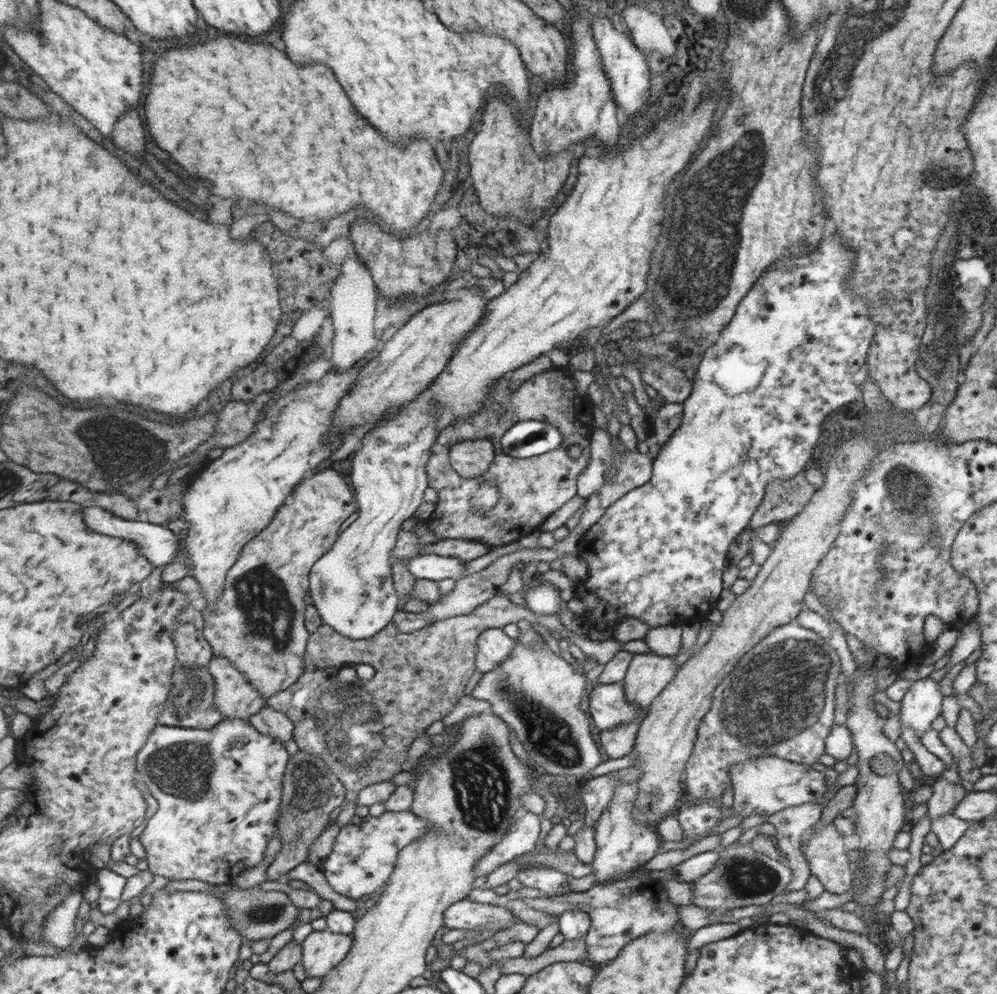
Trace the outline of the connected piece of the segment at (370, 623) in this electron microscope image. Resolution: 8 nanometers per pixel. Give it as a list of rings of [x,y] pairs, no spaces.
[[[426,388],[420,396],[410,401],[410,405],[398,409],[394,417],[378,421],[378,424],[363,436],[362,448],[353,453],[352,469],[347,479],[357,494],[360,514],[342,533],[334,548],[317,562],[311,574],[311,597],[314,604],[325,624],[333,626],[344,636],[354,640],[374,637],[382,629],[388,628],[390,620],[397,614],[398,594],[397,590],[394,590],[396,584],[392,584],[393,568],[390,566],[390,558],[402,522],[408,520],[425,502],[422,496],[430,483],[427,462],[430,458],[430,448],[439,435],[438,427],[438,410],[433,391]]]

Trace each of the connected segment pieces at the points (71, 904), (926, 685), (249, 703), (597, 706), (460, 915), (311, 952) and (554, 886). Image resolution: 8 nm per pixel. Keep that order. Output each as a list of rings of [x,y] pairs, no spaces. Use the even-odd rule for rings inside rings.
[[[78,889],[46,921],[46,940],[61,950],[71,948],[76,943],[76,939],[80,937],[76,923],[78,923],[78,914],[80,914],[82,902],[84,902],[84,891]]]
[[[925,677],[912,682],[908,692],[900,702],[899,718],[904,727],[911,726],[920,738],[930,728],[930,724],[942,712],[942,692],[940,683]]]
[[[214,656],[209,668],[218,683],[217,707],[226,716],[225,720],[251,720],[266,707],[262,691],[234,661]]]
[[[623,682],[602,684],[594,683],[590,693],[590,715],[594,718],[594,726],[601,732],[613,730],[613,726],[632,722],[640,714],[639,708],[628,702]]]
[[[465,898],[450,905],[449,910],[445,913],[445,926],[450,929],[474,929],[483,932],[484,929],[493,928],[495,932],[498,932],[498,930],[510,928],[515,923],[514,913],[510,912],[506,906],[501,907],[487,903],[478,903]]]
[[[330,928],[324,931],[314,931],[303,944],[302,963],[307,976],[326,978],[330,971],[349,956],[353,942],[353,933],[337,933]]]
[[[541,867],[518,871],[515,878],[523,883],[524,887],[538,888],[547,896],[564,895],[570,887],[568,884],[569,874],[564,874],[556,869]]]

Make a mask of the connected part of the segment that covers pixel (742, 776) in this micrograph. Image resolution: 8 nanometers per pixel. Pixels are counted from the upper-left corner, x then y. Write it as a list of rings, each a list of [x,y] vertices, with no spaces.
[[[762,756],[750,761],[742,761],[730,769],[733,789],[733,814],[742,816],[766,815],[782,812],[790,805],[801,805],[814,801],[826,793],[823,772],[810,770],[804,764],[798,764],[776,756]]]

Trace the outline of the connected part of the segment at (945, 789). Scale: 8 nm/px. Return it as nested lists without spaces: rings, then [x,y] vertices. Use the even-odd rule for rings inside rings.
[[[942,777],[936,780],[931,788],[933,789],[932,795],[927,802],[927,813],[930,820],[936,819],[940,815],[946,815],[946,813],[954,814],[954,807],[968,792],[966,785],[956,785]]]

